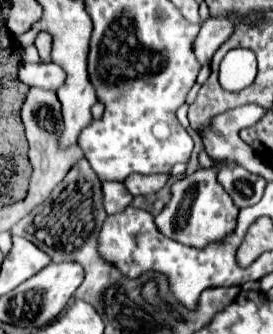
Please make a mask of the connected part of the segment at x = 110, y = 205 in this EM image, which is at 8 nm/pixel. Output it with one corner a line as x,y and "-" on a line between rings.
103,182
103,192
105,192
105,210
109,214
119,214
119,212
123,212
123,208
131,206
133,196
125,188
125,184

